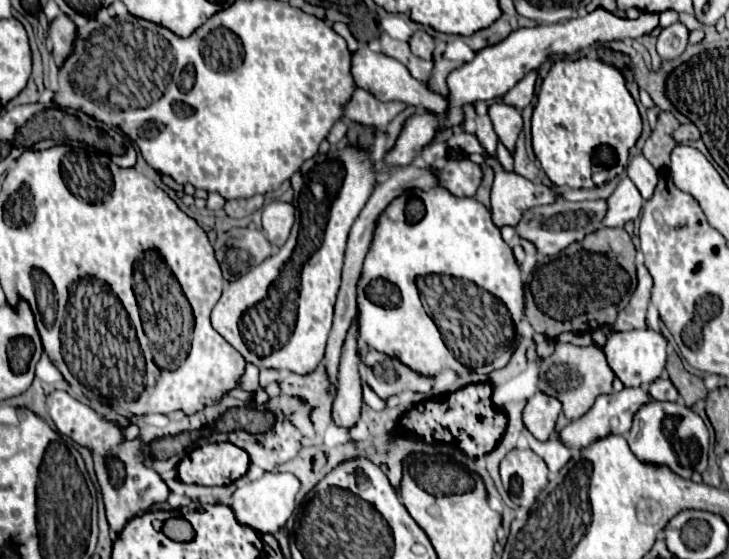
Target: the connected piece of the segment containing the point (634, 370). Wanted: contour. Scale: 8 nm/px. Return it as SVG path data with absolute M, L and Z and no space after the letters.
M644 328L644 330L632 330L632 332L618 332L618 334L610 334L606 344L602 346L608 364L612 368L612 372L622 380L622 384L626 388L640 388L640 386L648 386L654 380L658 380L664 372L664 364L666 364L666 340L662 334Z

